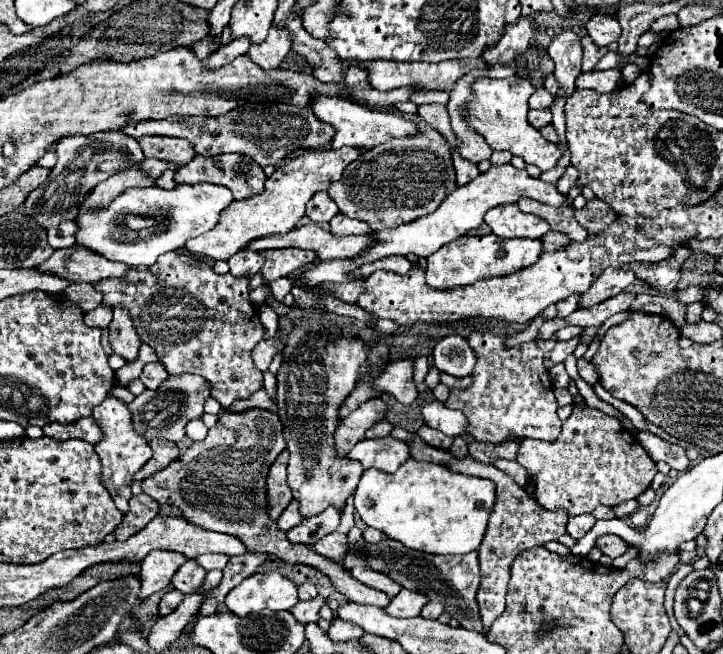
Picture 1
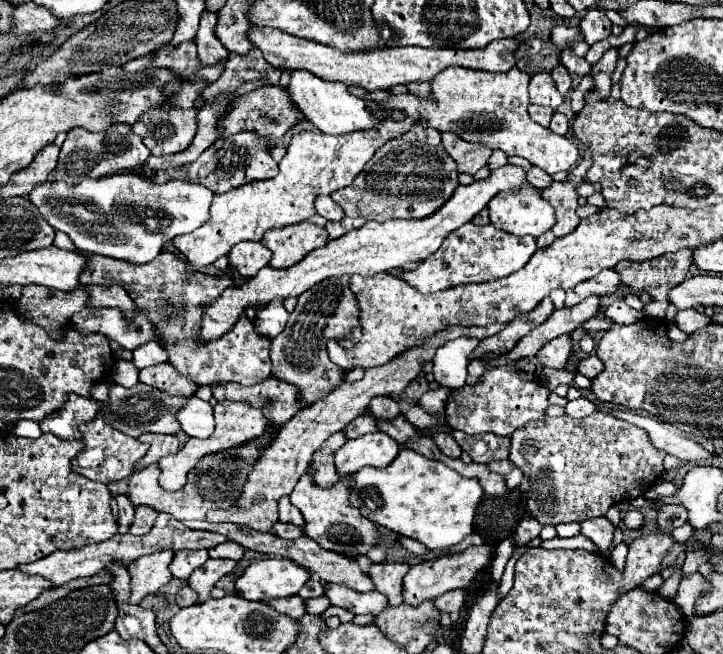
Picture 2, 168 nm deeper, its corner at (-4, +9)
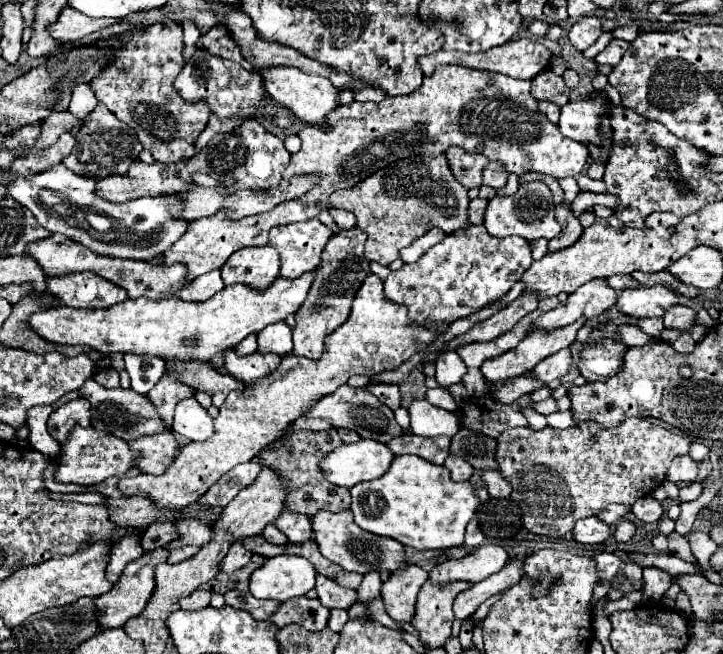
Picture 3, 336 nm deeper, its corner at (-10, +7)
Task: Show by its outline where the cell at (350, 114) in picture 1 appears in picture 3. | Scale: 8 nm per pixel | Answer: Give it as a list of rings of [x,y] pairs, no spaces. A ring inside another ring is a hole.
[[[273,67],[273,69],[255,69],[255,71],[263,77],[265,89],[269,91],[269,95],[279,105],[291,109],[295,113],[295,117],[305,121],[307,125],[317,125],[317,127],[325,129],[327,127],[327,115],[341,105],[339,103],[339,89],[325,77],[307,75],[307,73],[293,69],[293,67]]]

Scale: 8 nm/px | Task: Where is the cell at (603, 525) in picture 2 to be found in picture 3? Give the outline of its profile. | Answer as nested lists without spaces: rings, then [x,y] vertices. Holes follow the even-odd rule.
[[[587,517],[587,519],[579,519],[575,529],[573,529],[575,541],[579,543],[605,543],[611,535],[611,527],[601,521],[599,517]]]

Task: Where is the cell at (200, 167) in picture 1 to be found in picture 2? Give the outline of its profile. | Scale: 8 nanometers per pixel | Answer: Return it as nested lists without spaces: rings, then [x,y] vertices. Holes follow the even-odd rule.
[[[241,131],[241,133],[229,135],[229,137],[217,139],[193,163],[187,163],[187,165],[181,165],[181,167],[175,167],[175,169],[155,171],[155,175],[145,177],[145,179],[155,181],[155,183],[167,183],[171,179],[181,179],[181,181],[199,183],[199,185],[211,189],[213,193],[225,193],[233,187],[241,187],[241,185],[247,185],[251,181],[271,179],[277,173],[279,173],[279,165],[273,161],[265,139],[259,137],[253,131]]]

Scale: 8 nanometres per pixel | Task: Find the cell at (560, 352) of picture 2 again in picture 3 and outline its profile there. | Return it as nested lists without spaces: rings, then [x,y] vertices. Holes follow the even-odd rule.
[[[563,349],[563,351],[557,351],[555,355],[549,355],[547,359],[543,359],[535,369],[535,377],[541,381],[541,383],[551,383],[559,377],[563,377],[571,367],[571,349]]]

